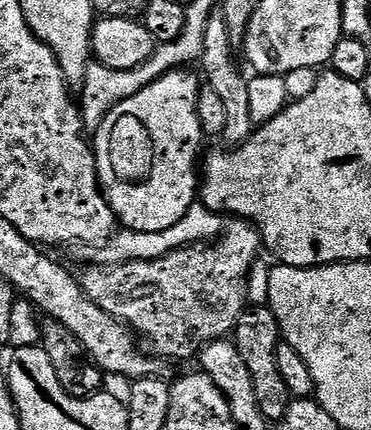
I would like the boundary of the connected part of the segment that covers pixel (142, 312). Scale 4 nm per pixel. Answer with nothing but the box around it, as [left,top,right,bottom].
[79,218,262,361]

